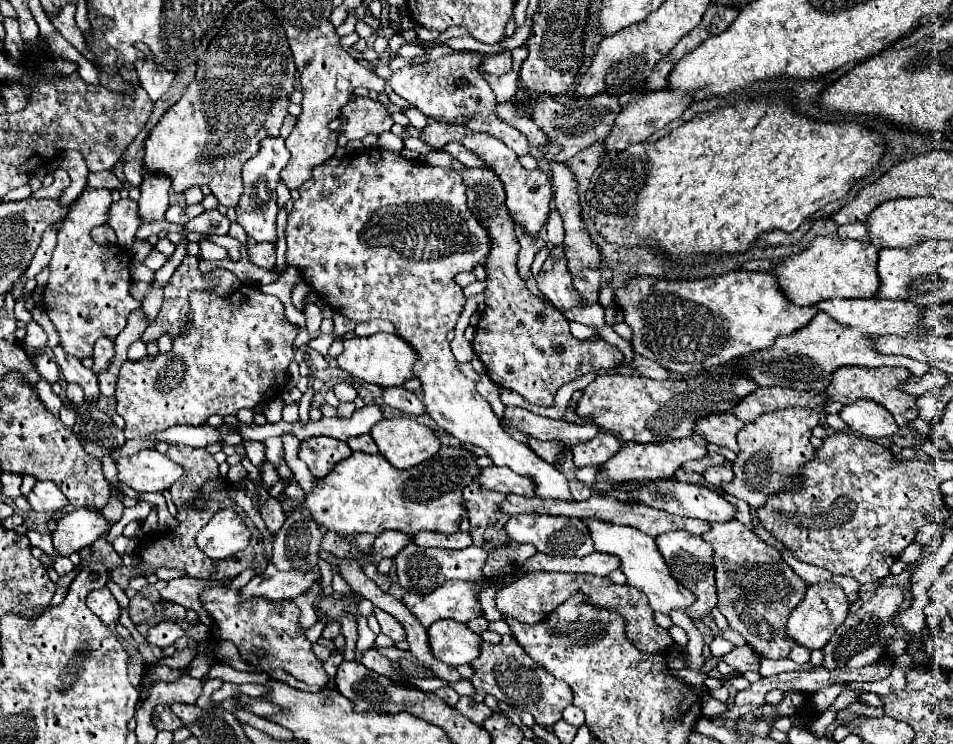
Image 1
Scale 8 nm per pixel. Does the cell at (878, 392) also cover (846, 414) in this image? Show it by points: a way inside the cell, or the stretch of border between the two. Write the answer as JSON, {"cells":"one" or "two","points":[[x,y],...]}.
{"cells":"two","points":[[844,407],[858,401],[876,402],[893,415],[894,421],[900,427]]}

